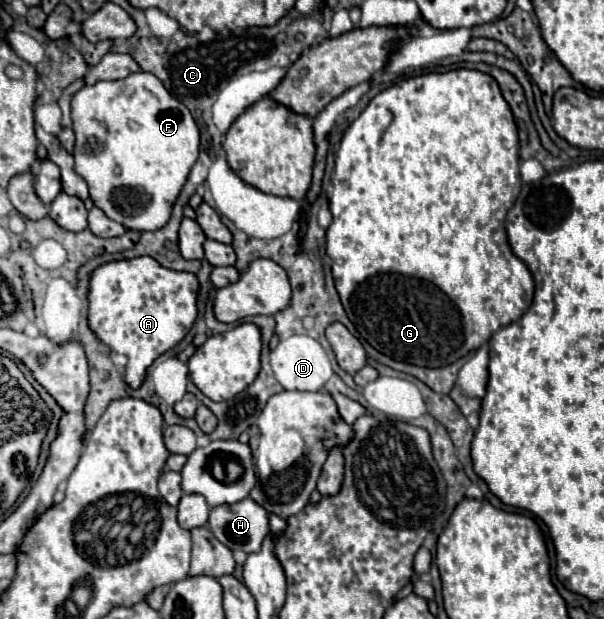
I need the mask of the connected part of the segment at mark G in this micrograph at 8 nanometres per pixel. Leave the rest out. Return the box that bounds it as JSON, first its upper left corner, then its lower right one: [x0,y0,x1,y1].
[326,69,534,367]

